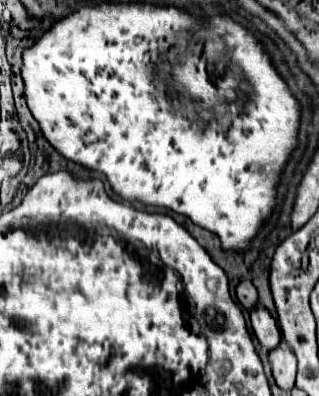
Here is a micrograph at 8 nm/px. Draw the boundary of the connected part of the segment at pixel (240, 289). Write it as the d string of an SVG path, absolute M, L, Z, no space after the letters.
M243 277L243 279L237 283L235 295L237 295L239 303L241 303L245 309L251 309L255 303L259 303L259 299L257 299L257 289L253 287L253 283L251 283L247 277Z

